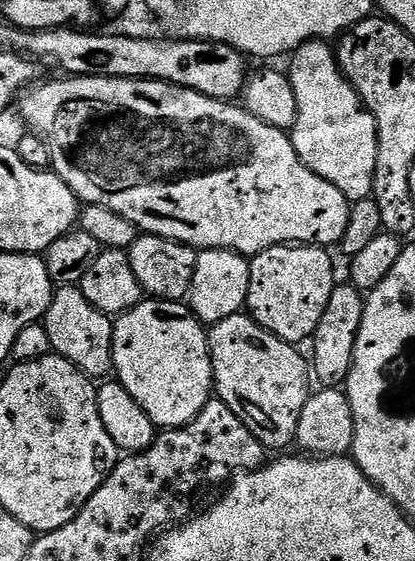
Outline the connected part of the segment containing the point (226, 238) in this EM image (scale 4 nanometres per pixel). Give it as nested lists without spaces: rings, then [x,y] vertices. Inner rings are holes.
[[[58,76],[55,82],[44,82],[35,85],[21,99],[21,102],[23,101],[22,118],[26,122],[31,122],[34,126],[43,125],[43,132],[41,131],[41,133],[45,135],[44,141],[50,151],[50,166],[53,173],[64,179],[68,188],[72,188],[72,192],[83,203],[108,208],[112,212],[127,218],[133,226],[138,227],[139,231],[155,234],[168,240],[183,242],[185,246],[195,247],[199,251],[234,250],[238,254],[253,256],[264,252],[269,246],[301,244],[303,246],[334,248],[341,243],[349,222],[352,205],[350,199],[344,196],[344,192],[340,192],[340,188],[328,184],[328,180],[316,176],[316,172],[312,172],[303,164],[287,131],[264,124],[264,120],[252,116],[241,105],[231,104],[229,101],[220,98],[209,98],[195,90],[189,90],[183,86],[174,86],[170,82],[155,82],[152,78]],[[42,114],[58,115],[46,122],[46,118]]]

